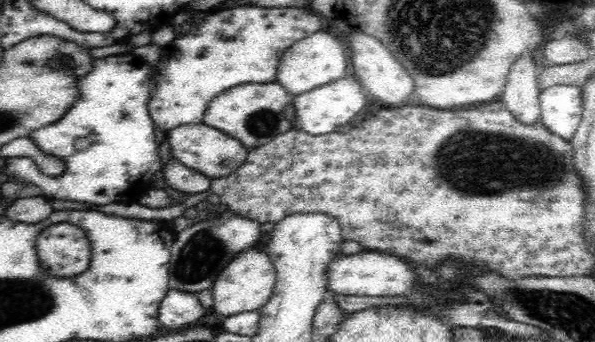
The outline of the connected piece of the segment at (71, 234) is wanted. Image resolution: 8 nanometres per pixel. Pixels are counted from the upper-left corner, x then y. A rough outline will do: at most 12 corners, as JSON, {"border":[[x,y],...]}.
{"border":[[55,224],[36,236],[36,255],[53,276],[89,268],[85,231]]}

